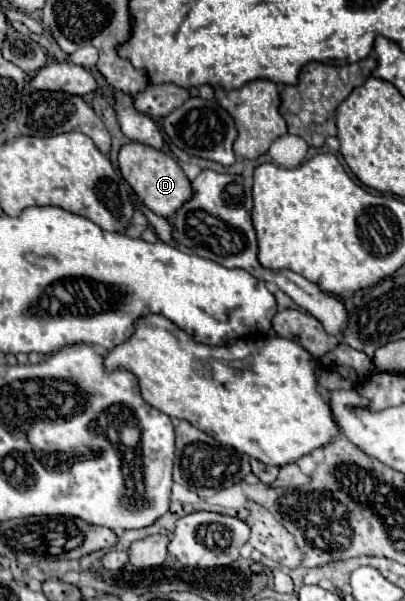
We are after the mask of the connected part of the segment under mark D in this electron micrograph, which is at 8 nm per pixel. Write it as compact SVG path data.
M127 143L119 151L119 169L125 181L131 185L131 189L137 193L139 201L147 205L155 215L171 217L183 203L187 203L193 197L191 181L183 173L181 165L165 155L163 151L157 151L143 143Z

